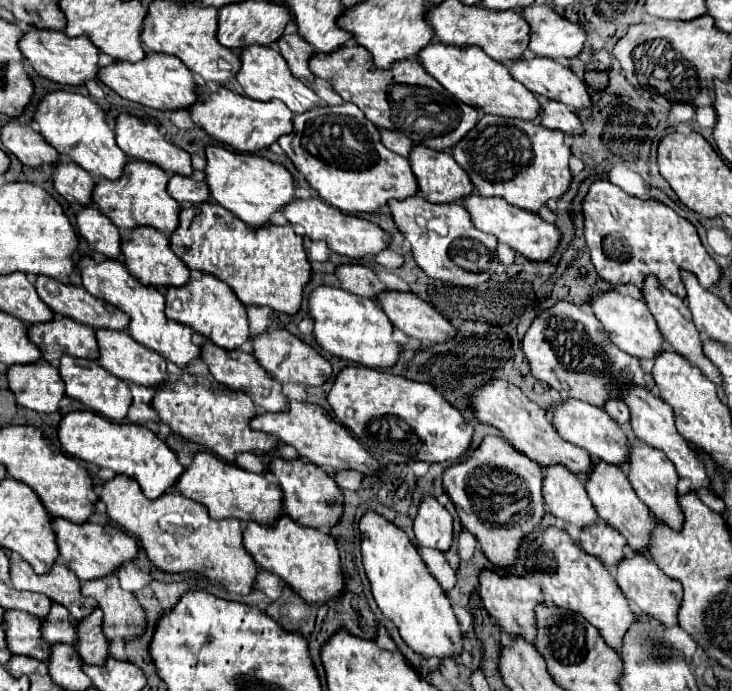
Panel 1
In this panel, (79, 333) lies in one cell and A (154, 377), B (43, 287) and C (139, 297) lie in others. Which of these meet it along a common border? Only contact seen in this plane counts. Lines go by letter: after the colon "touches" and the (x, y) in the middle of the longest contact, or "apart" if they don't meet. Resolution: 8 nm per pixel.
A: touches (98, 345)
B: touches (76, 321)
C: apart

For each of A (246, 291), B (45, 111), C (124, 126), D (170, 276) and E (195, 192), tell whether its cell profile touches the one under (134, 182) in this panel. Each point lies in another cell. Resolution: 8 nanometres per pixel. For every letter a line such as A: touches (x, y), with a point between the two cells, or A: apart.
A: touches (177, 221)
B: touches (119, 177)
C: touches (151, 163)
D: touches (150, 227)
E: touches (170, 194)

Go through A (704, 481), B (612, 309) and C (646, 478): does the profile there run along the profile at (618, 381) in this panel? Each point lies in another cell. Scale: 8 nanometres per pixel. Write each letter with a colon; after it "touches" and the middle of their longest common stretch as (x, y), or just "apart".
A: touches (633, 388)
B: touches (609, 337)
C: apart

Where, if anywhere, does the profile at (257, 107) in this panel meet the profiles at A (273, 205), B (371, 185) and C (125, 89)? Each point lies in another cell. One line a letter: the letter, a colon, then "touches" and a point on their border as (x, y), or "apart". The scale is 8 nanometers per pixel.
A: touches (246, 152)
B: touches (287, 133)
C: touches (197, 101)

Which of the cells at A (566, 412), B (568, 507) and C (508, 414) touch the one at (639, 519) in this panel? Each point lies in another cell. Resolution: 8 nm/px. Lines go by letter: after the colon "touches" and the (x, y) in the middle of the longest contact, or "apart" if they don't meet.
A: touches (610, 463)
B: touches (590, 500)
C: touches (591, 471)

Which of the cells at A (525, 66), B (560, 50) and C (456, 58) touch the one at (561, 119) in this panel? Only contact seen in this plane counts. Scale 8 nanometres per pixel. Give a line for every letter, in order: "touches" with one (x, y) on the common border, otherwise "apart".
A: touches (560, 103)
B: apart
C: touches (541, 109)

